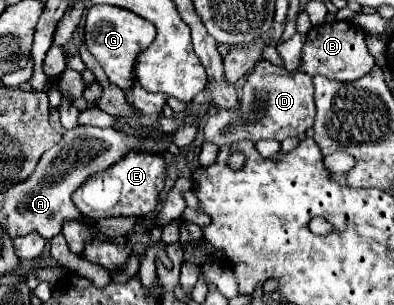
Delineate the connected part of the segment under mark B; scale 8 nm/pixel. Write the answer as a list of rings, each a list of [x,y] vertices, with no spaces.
[[[340,20],[324,22],[308,32],[308,38],[302,48],[302,62],[300,62],[302,72],[310,76],[322,74],[338,82],[352,82],[362,78],[366,72],[370,72],[372,66],[374,58],[370,56],[366,46],[366,32],[354,22],[340,22]]]

